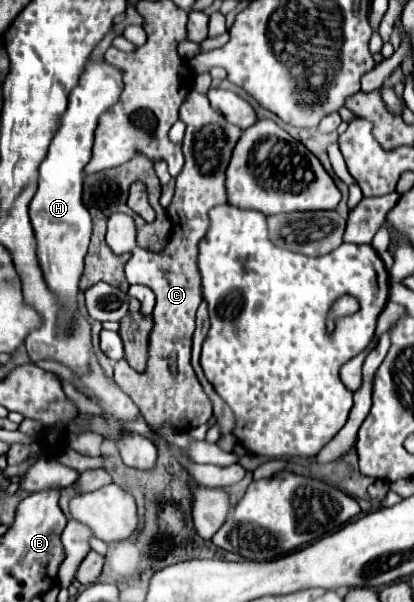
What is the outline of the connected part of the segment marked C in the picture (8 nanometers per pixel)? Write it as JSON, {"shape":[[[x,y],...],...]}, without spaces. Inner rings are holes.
{"shape":[[[190,92],[188,98],[184,100],[184,104],[180,106],[180,120],[186,124],[186,134],[184,134],[184,170],[180,172],[180,176],[176,178],[176,192],[172,198],[172,204],[166,208],[168,218],[172,222],[172,234],[168,240],[168,246],[162,250],[162,254],[154,254],[154,252],[146,252],[142,248],[136,248],[136,226],[132,216],[128,214],[112,214],[108,218],[108,234],[106,234],[106,242],[112,248],[112,252],[116,254],[124,254],[132,250],[132,258],[126,262],[126,280],[130,284],[144,284],[148,288],[154,290],[156,294],[156,306],[152,312],[154,318],[154,330],[150,334],[150,362],[144,374],[136,372],[126,360],[118,360],[114,364],[114,380],[122,386],[122,390],[126,390],[132,400],[140,406],[142,418],[156,430],[162,424],[172,424],[176,430],[188,432],[200,424],[206,424],[212,418],[212,404],[208,400],[208,396],[204,394],[194,368],[190,364],[190,346],[192,346],[192,334],[194,334],[194,318],[196,318],[196,310],[202,302],[202,278],[200,278],[200,270],[198,270],[198,244],[200,240],[206,236],[208,232],[208,212],[214,206],[226,204],[228,196],[226,196],[226,166],[230,162],[230,154],[238,142],[238,138],[242,136],[242,130],[230,122],[226,122],[226,118],[222,118],[222,114],[218,114],[206,94],[198,94],[198,92]]]}

